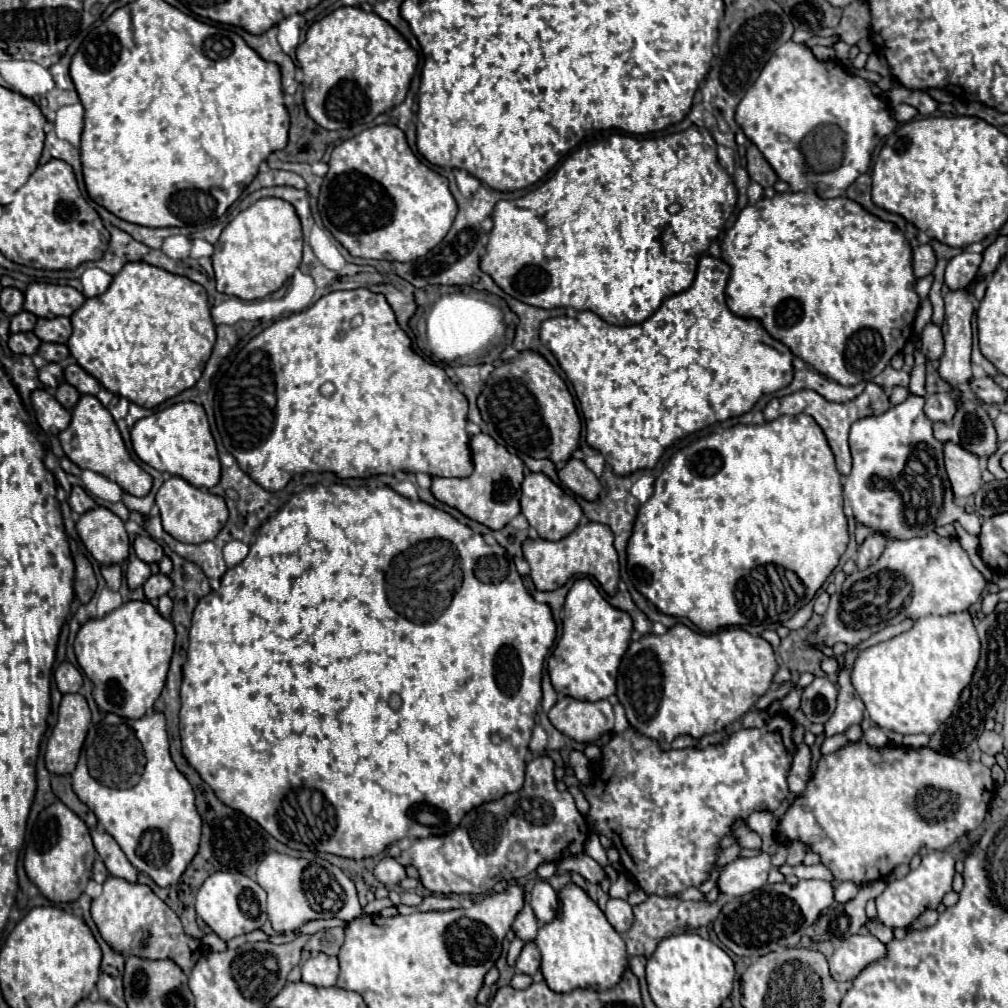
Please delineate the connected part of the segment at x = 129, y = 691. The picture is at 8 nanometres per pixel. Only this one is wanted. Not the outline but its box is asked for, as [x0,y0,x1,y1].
[75,602,175,718]

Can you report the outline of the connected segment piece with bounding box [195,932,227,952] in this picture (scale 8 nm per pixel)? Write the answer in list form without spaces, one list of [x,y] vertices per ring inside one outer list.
[[[213,932],[206,934],[203,938],[195,938],[195,940],[199,940],[202,945],[209,947],[213,952],[223,952],[223,950],[227,950],[227,944],[225,944],[223,940],[219,940]]]

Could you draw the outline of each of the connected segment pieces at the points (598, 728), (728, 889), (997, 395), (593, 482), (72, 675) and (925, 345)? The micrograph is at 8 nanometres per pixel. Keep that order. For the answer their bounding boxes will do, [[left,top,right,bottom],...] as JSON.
[[549,696,615,744],[717,852,771,896],[969,376,1007,404],[557,458,601,500],[55,662,83,694],[921,322,943,360]]

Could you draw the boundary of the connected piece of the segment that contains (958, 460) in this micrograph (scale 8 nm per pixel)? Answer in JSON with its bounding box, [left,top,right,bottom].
[943,442,981,500]

